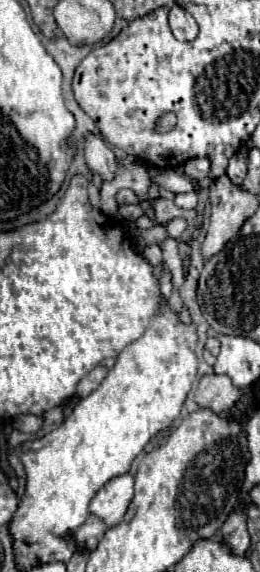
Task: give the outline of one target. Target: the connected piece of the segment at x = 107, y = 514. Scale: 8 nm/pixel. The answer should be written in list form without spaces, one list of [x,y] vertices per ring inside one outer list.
[[[129,473],[111,479],[97,491],[89,505],[89,511],[97,515],[107,527],[119,525],[119,521],[123,521],[127,505],[133,499],[133,483],[135,479]]]

